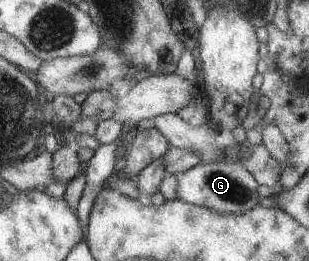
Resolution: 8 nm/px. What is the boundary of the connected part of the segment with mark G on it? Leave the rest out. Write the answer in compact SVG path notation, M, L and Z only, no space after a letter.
M237 162L199 163L176 175L176 198L221 214L245 214L259 206L258 184L249 171Z

